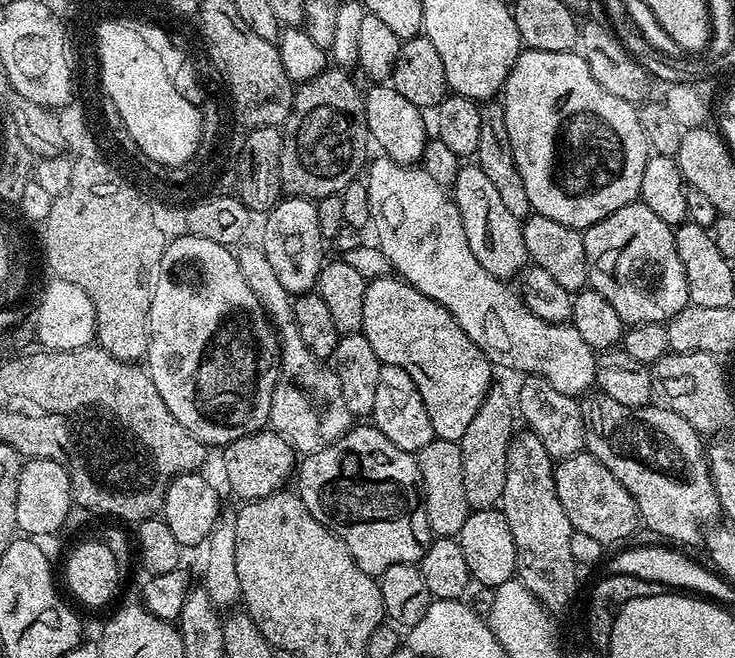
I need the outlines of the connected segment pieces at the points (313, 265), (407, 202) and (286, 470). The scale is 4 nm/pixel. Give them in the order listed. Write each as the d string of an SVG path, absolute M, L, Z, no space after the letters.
M288 196L276 203L266 214L262 249L270 260L271 268L291 294L310 292L315 289L320 269L326 263L324 235L318 230L318 210L315 203L302 196Z
M383 154L377 155L377 157L377 160L374 161L375 159L373 159L366 168L366 183L370 194L370 210L372 211L371 227L373 229L376 228L375 243L382 254L391 262L393 273L410 286L414 286L422 294L426 294L426 298L430 298L442 305L456 319L458 326L462 326L462 330L470 338L470 342L474 342L474 346L478 346L478 350L482 350L482 354L486 354L488 361L497 369L509 368L512 372L520 372L519 374L541 376L546 378L546 382L550 382L550 386L554 386L554 390L562 390L562 394L567 396L583 397L591 389L588 387L593 387L596 384L596 361L598 356L594 349L586 346L586 341L582 338L582 334L578 334L578 330L573 328L571 323L555 324L554 322L546 322L545 319L532 313L521 297L515 291L512 293L508 289L509 285L505 281L499 280L497 276L490 274L480 265L478 258L474 258L474 250L470 250L470 246L466 242L466 230L462 226L462 214L458 210L455 199L450 195L449 189L445 185L434 182L434 178L430 178L430 174L426 174L423 166L399 164Z
M261 430L251 432L248 436L238 438L234 442L223 445L224 452L224 476L228 479L228 484L232 487L232 492L237 496L240 502L249 502L266 498L268 495L274 495L281 491L288 480L288 475L293 475L294 469L298 464L298 456L287 438L280 435L275 430Z

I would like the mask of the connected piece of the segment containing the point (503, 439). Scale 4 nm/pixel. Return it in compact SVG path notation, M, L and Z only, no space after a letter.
M499 386L488 389L478 414L470 421L466 434L458 442L462 450L462 482L466 489L466 502L469 509L496 508L503 501L506 486L506 462L514 429L518 424L518 412L514 400L507 396Z

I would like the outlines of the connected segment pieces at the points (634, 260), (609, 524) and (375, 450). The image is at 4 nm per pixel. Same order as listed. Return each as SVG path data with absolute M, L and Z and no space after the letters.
M633 202L614 210L598 223L583 229L588 263L588 282L591 288L624 319L625 325L662 324L674 318L678 310L689 304L686 270L682 270L682 258L678 258L678 246L673 225L662 222L658 214L653 214L644 204Z
M587 450L574 454L570 458L559 461L555 465L556 493L558 502L562 502L562 510L566 510L566 518L570 518L573 529L582 534L590 534L590 538L602 542L606 546L623 545L641 527L640 511L626 486L598 462Z
M360 422L334 443L317 452L307 453L299 461L298 476L299 472L298 495L302 502L322 526L329 528L346 545L354 562L358 562L366 574L379 577L390 566L419 565L434 537L426 518L422 470L418 470L413 453L398 450L386 434L379 432L371 423Z

